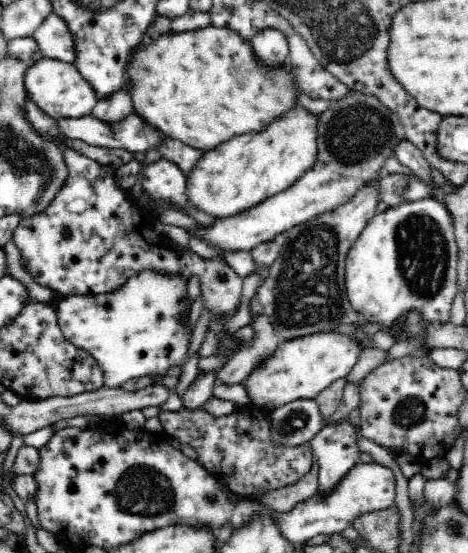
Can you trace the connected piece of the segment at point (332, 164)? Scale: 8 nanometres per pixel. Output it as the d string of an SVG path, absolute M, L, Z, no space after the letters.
M350 90L345 97L329 100L327 109L317 116L315 134L315 163L291 187L238 216L214 219L210 228L201 226L201 230L194 233L220 249L253 249L281 232L351 203L361 188L371 182L379 183L385 174L385 162L394 157L394 149L407 140L406 129L392 109L374 95L355 90Z

